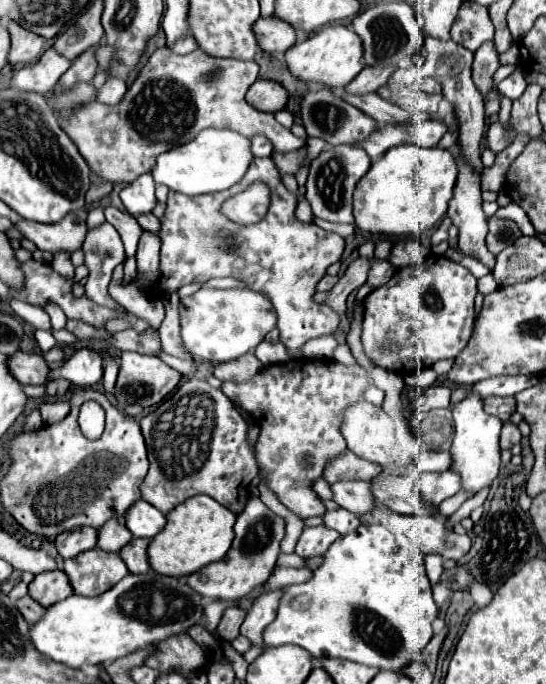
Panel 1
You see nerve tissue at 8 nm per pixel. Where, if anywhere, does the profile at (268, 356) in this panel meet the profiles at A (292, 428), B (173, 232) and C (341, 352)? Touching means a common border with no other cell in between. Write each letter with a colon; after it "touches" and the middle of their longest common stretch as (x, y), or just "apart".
A: touches (276, 363)
B: touches (286, 347)
C: apart

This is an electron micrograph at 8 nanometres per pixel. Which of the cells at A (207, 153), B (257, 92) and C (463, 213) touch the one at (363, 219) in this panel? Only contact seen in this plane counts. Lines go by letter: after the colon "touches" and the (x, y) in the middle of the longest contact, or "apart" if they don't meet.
A: apart
B: apart
C: touches (455, 181)

